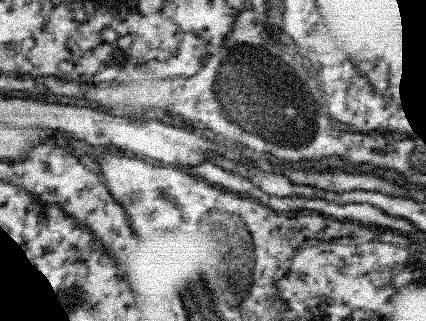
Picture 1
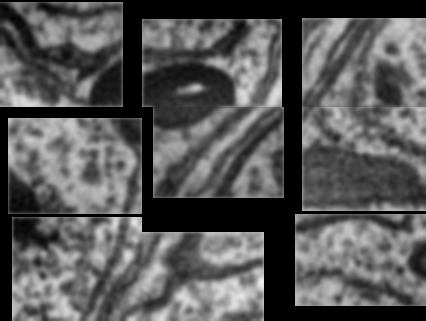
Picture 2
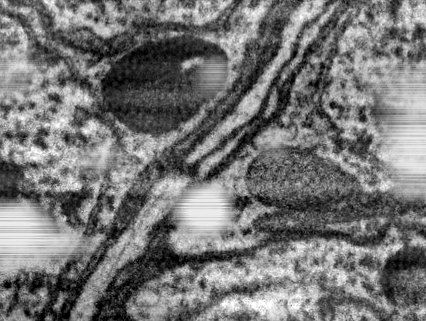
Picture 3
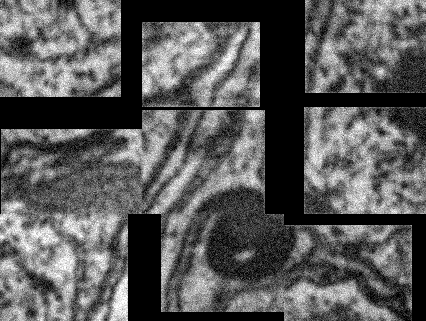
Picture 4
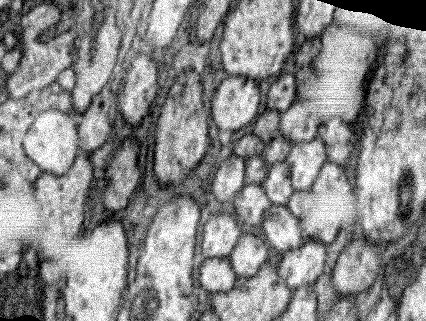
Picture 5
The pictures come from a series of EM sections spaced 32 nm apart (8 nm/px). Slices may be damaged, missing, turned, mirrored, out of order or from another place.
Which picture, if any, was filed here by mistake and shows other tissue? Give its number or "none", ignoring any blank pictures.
5

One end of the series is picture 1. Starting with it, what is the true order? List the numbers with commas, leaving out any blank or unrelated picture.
1, 3, 4, 2

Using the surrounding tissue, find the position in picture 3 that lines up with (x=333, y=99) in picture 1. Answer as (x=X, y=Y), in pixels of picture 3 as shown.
(x=191, y=20)

